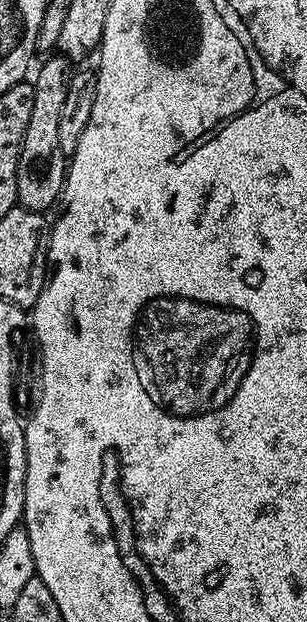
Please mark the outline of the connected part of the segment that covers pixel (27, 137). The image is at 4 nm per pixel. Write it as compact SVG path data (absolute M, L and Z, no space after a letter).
M49 55L42 61L45 62L38 67L37 78L32 78L31 81L35 103L31 107L31 119L27 119L27 131L23 135L17 164L17 205L36 213L49 211L56 201L58 204L65 187L67 155L59 147L59 118L63 112L63 102L67 100L71 76L68 57Z

